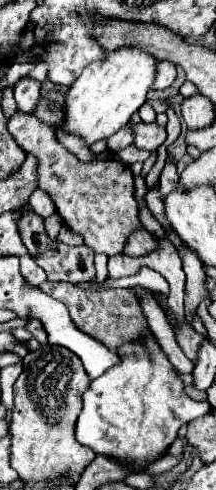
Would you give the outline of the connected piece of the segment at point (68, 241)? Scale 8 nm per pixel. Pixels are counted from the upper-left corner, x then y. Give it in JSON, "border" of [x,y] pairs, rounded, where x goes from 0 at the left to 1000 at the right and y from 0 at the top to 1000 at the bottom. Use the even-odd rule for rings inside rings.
{"border":[[[292,459],[292,463],[282,463],[282,471],[273,471],[264,488],[273,488],[273,492],[292,492],[301,500],[384,500],[384,484],[375,484],[375,480],[356,480],[356,476],[338,476],[310,459]]]}

